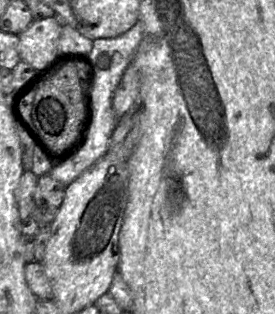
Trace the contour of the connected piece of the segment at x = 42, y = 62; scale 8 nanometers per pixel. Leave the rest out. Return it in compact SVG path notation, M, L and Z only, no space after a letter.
M57 17L33 20L30 26L18 35L20 59L35 70L44 67L58 51L61 29L62 23Z

